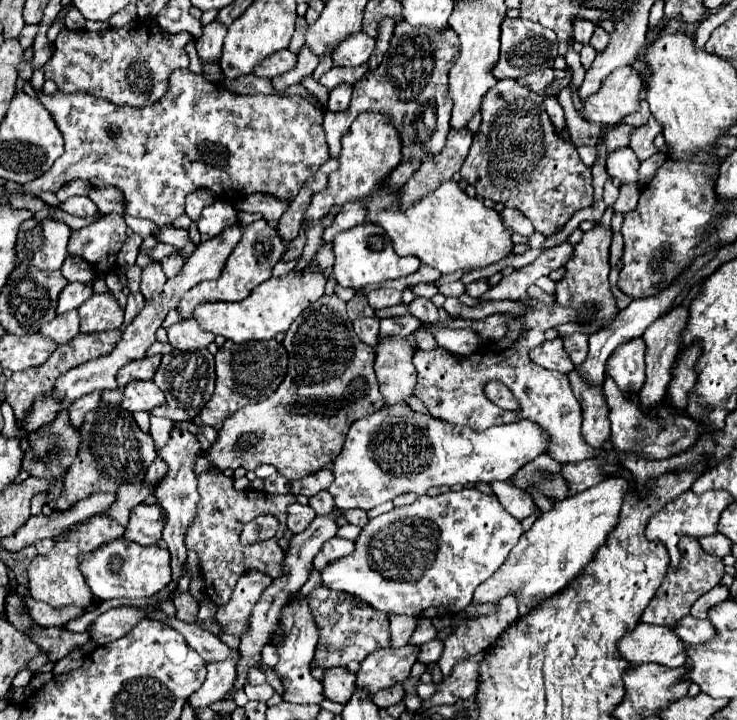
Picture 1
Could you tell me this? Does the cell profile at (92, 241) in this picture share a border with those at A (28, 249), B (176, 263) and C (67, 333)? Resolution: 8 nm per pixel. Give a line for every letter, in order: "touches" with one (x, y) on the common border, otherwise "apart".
A: touches (67, 242)
B: apart
C: apart

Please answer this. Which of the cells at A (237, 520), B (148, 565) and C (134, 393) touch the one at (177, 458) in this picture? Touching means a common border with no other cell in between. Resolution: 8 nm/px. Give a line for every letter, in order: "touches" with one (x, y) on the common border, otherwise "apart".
A: touches (196, 513)
B: touches (169, 563)
C: apart

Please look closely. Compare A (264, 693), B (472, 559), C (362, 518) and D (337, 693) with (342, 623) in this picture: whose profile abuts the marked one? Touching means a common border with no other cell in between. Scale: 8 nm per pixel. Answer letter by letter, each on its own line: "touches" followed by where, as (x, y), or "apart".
A: apart
B: touches (358, 598)
C: apart
D: touches (336, 666)

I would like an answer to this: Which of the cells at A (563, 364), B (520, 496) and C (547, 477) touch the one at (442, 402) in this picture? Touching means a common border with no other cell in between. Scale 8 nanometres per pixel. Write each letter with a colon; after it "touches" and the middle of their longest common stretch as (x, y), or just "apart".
A: touches (539, 364)
B: apart
C: touches (555, 458)

